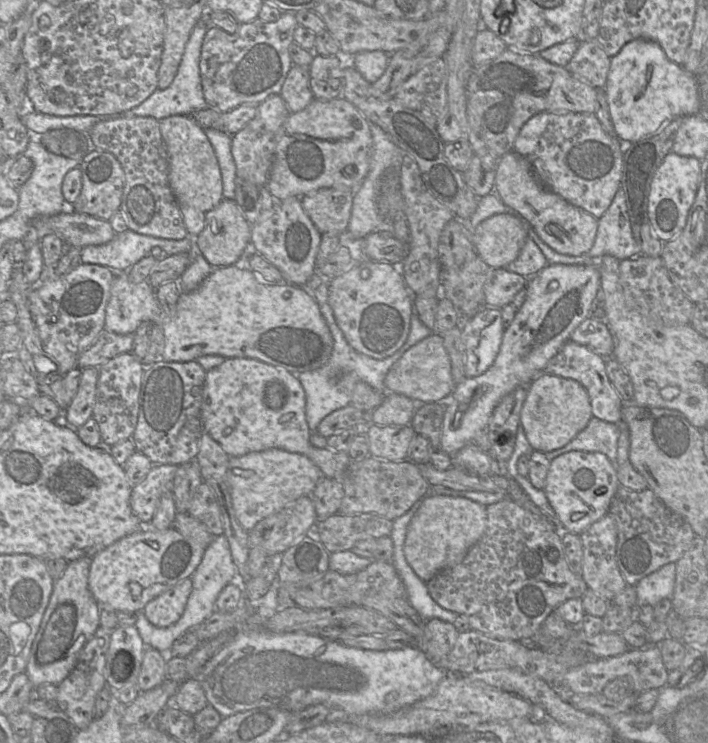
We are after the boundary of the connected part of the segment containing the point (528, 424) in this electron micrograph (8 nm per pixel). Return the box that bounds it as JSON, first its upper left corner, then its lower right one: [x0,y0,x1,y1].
[520,373,593,453]

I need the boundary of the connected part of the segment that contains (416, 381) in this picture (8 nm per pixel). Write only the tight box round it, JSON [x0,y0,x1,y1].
[384,333,456,404]

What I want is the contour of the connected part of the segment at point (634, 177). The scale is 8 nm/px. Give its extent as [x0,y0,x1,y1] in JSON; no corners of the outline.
[622,118,684,257]

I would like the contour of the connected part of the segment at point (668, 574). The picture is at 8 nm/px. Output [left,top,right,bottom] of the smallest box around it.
[635,563,676,607]

